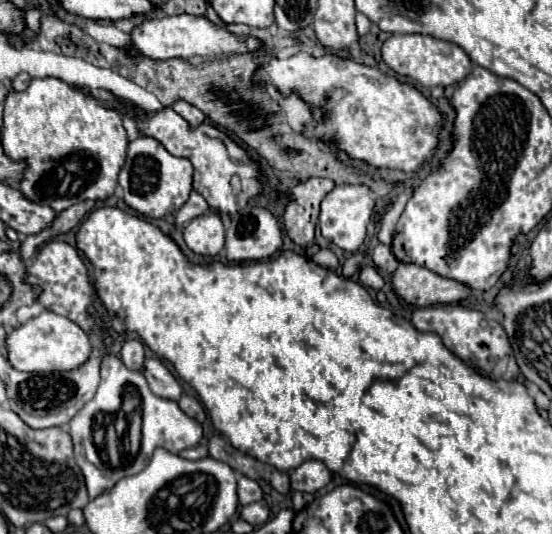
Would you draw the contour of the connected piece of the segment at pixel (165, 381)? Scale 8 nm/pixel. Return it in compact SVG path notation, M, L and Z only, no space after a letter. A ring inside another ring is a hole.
M157 357L145 359L143 375L155 395L163 399L173 399L173 401L179 401L181 398L183 390L179 381L174 375L171 375L171 371L165 367L161 359Z

